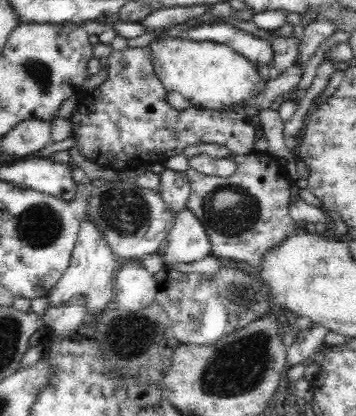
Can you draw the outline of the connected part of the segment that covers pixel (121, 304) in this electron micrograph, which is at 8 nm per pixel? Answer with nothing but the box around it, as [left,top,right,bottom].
[115,264,158,312]

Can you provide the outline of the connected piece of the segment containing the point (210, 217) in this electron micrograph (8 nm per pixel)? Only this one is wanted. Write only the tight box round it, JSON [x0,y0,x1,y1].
[186,152,303,265]

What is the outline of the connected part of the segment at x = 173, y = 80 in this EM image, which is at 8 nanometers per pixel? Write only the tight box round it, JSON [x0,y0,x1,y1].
[149,36,265,110]

